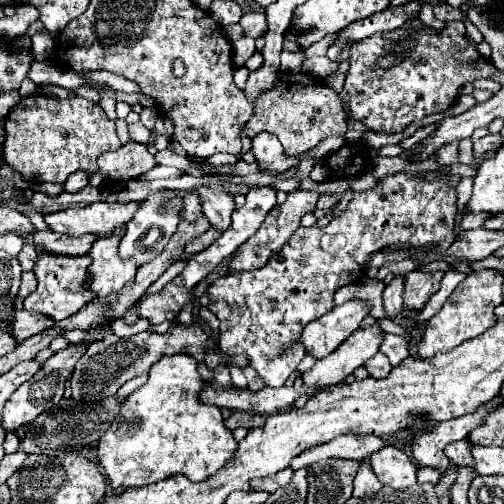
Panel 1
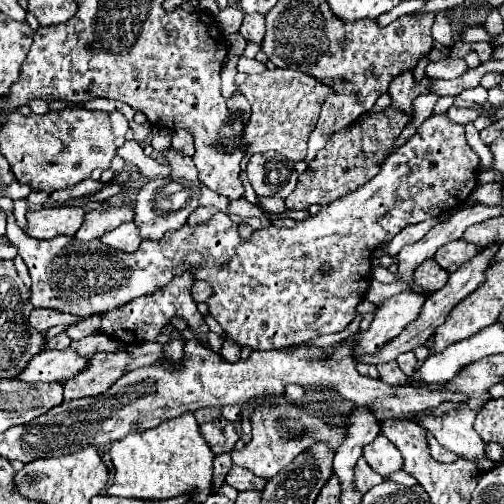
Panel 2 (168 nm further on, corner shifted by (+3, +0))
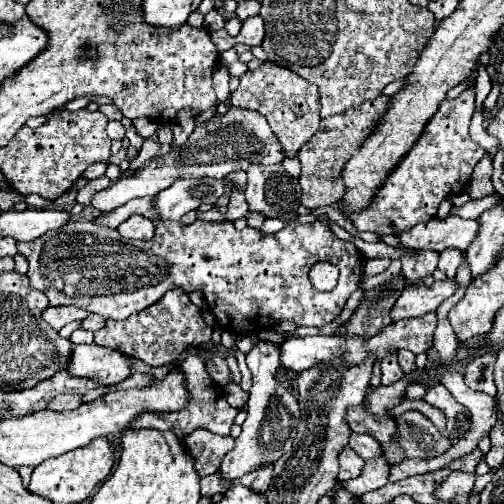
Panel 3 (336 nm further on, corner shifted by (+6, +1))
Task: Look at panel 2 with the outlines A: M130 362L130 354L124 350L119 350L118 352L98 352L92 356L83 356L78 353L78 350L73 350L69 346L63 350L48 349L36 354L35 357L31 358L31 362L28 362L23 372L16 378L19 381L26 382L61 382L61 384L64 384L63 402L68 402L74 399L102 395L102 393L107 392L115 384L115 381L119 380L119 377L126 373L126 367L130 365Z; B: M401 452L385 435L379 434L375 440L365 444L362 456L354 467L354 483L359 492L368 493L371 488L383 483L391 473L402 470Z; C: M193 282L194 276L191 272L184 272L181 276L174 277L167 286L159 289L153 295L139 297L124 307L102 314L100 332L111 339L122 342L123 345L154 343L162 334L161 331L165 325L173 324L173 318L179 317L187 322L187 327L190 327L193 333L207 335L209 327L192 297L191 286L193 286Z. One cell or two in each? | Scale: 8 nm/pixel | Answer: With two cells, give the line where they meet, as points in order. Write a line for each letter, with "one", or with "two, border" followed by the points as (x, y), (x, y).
A: two, border (90, 356), (89, 364), (64, 384)
B: two, border (361, 456), (372, 468), (384, 478)
C: one

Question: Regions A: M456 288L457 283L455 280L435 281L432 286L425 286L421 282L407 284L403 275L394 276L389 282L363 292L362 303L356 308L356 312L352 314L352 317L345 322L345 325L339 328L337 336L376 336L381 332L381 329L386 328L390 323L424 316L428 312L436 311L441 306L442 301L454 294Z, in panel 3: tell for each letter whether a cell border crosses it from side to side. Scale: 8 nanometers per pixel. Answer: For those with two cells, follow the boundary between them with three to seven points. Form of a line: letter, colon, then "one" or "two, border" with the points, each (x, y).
A: two, border (406, 283), (389, 310), (388, 314), (391, 322)

